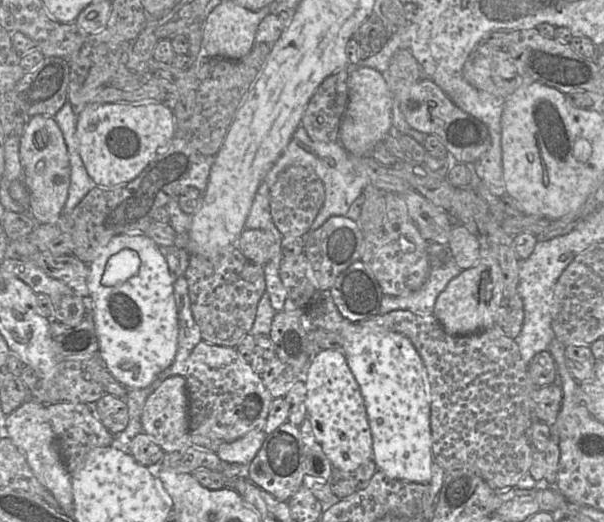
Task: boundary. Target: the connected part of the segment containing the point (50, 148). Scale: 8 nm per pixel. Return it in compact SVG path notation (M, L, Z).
M31 116L20 136L19 158L23 170L23 182L29 193L28 213L36 224L56 221L68 197L70 162L63 133L54 117Z

